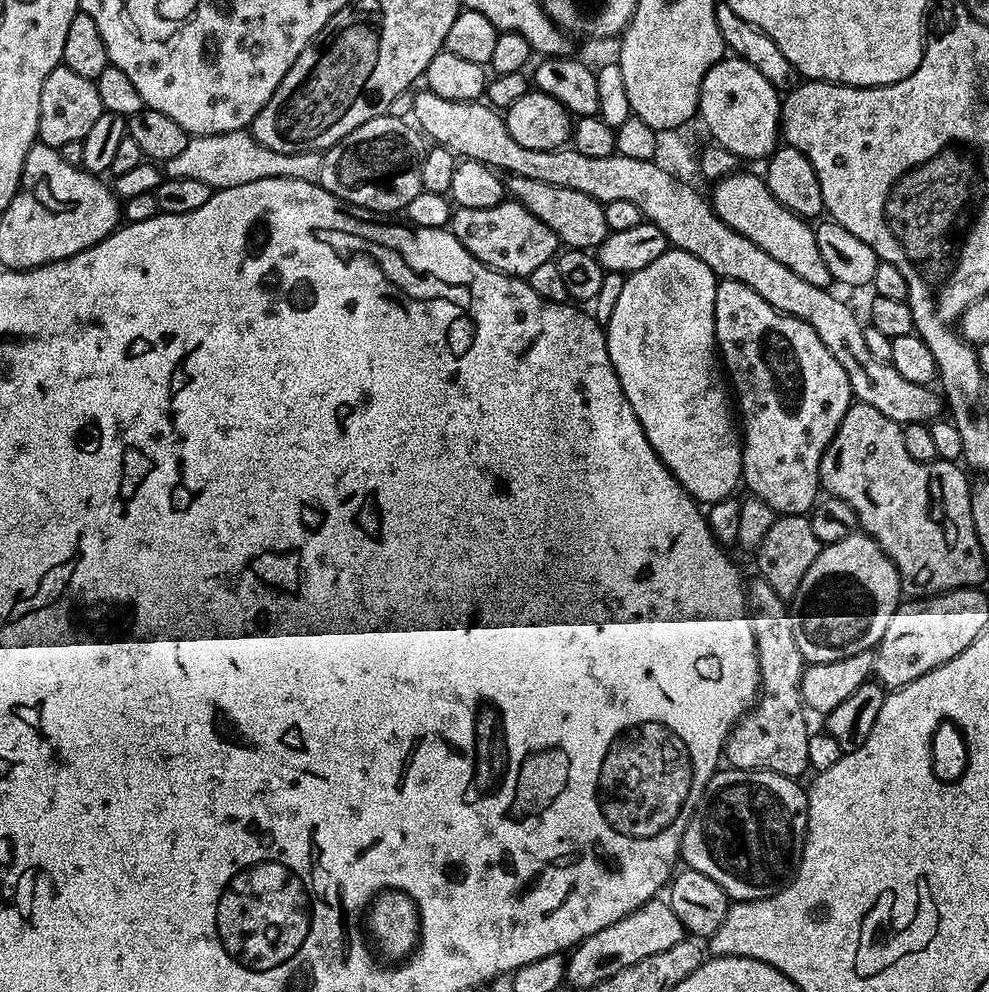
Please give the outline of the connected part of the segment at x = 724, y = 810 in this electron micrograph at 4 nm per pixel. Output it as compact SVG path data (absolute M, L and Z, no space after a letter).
M729 767L727 771L716 772L709 778L708 785L704 788L704 801L699 801L696 813L692 815L692 820L689 821L684 831L684 837L680 843L680 854L683 863L687 867L714 878L714 882L718 882L718 886L722 886L722 890L728 893L733 901L764 900L768 896L775 896L782 890L787 889L789 882L796 877L796 871L804 853L804 841L806 840L806 830L808 829L808 794L803 787L799 788L796 785L799 783L790 776L774 774L773 772L753 772L752 770L742 770L734 767Z

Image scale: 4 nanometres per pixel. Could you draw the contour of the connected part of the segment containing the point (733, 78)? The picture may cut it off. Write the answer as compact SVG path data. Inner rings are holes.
M725 58L704 76L700 87L699 119L704 119L715 143L730 155L744 160L760 160L772 155L778 147L780 134L781 93L777 92L750 62Z

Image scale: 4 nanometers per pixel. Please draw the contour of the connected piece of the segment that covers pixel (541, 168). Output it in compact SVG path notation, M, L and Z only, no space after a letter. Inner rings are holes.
M421 90L420 93L415 93L412 96L410 116L415 127L433 145L448 148L451 152L456 153L457 157L489 164L497 172L508 176L538 178L538 182L550 182L550 186L566 186L570 190L582 190L582 194L590 194L590 198L599 200L603 205L610 202L630 202L632 205L638 206L645 221L658 226L658 230L662 230L662 234L666 234L668 243L673 249L694 254L694 258L698 258L702 262L706 262L706 266L710 266L710 270L716 277L742 282L746 286L750 286L750 290L754 290L754 294L766 298L766 302L770 302L770 306L774 306L785 316L793 316L806 322L806 326L810 326L814 330L814 334L818 334L818 338L822 338L822 346L826 346L826 350L830 350L830 354L834 354L834 358L838 358L838 366L842 366L842 370L846 370L846 378L850 378L853 397L859 403L874 406L874 410L886 414L886 418L890 418L895 424L901 426L932 422L941 415L941 397L937 393L936 397L931 392L933 390L931 387L909 382L907 378L902 378L902 374L898 374L898 370L894 370L892 363L878 362L878 358L874 358L874 354L870 354L870 350L866 350L865 325L862 320L860 324L859 318L852 313L852 308L846 301L839 300L828 288L819 288L812 285L811 282L806 282L806 278L798 278L798 274L794 274L794 270L789 270L786 266L782 266L782 262L770 258L770 254L766 254L766 250L754 246L754 242L750 242L750 238L742 238L742 234L730 230L730 226L726 226L726 222L722 222L718 218L711 203L705 197L703 200L686 181L679 180L679 175L666 173L665 170L659 169L654 160L626 158L619 154L613 154L606 158L586 158L586 154L582 154L575 146L565 146L554 150L530 150L526 146L518 146L518 142L514 142L514 138L510 138L510 130L506 126L504 116L501 113L496 113L495 107L492 108L487 108L484 102L475 100L454 102L450 98L442 98L436 92Z

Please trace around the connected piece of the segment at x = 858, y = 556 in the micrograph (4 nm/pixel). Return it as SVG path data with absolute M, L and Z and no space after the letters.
M858 530L850 534L850 538L842 538L842 542L823 545L810 570L806 570L802 586L798 586L798 590L790 597L794 642L798 642L798 650L808 664L850 658L859 652L875 649L882 634L886 634L886 626L890 626L890 618L894 618L901 604L900 575L894 562L881 550L876 540Z

